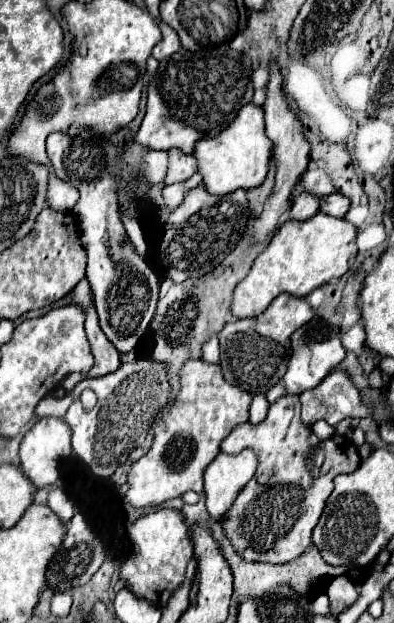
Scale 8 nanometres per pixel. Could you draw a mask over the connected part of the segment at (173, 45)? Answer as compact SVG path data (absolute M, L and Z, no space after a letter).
M163 22L159 24L159 28L161 28L161 32L163 32L163 40L159 42L159 46L157 46L157 48L153 48L153 58L161 62L161 60L165 60L165 58L173 56L173 54L181 48L181 42L179 42L177 32L175 32L173 28L165 26Z

